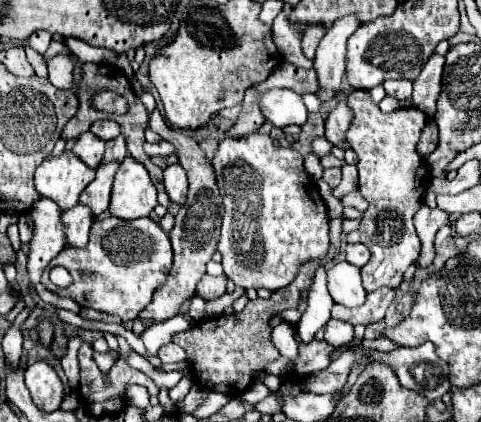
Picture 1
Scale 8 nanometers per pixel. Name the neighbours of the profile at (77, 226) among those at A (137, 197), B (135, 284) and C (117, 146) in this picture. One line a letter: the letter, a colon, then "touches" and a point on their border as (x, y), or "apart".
A: apart
B: touches (87, 239)
C: apart

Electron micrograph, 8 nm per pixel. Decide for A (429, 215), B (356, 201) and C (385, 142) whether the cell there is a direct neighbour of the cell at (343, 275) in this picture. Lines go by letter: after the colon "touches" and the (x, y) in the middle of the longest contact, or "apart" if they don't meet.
A: apart
B: apart
C: touches (361, 282)

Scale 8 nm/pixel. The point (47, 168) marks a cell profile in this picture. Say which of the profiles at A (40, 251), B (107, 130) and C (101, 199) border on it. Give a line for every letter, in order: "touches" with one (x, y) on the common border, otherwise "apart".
A: touches (54, 201)
B: apart
C: touches (86, 186)

